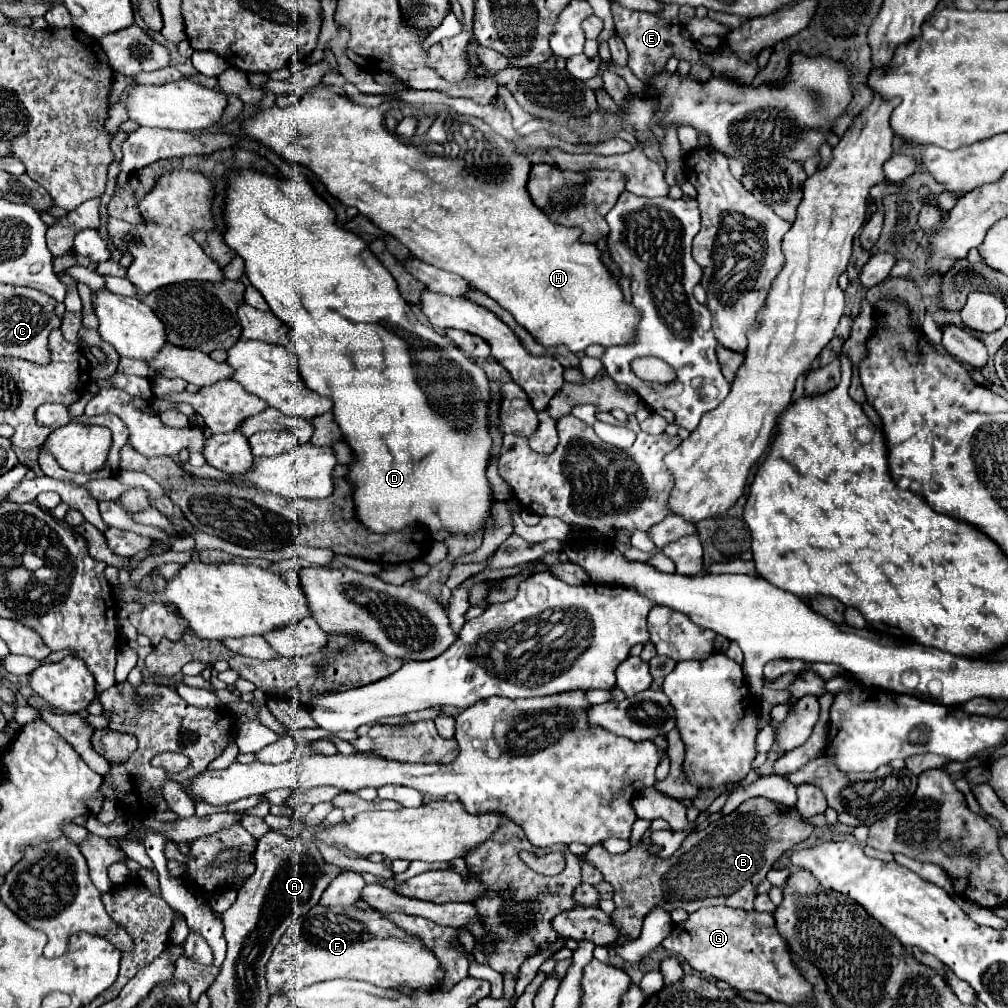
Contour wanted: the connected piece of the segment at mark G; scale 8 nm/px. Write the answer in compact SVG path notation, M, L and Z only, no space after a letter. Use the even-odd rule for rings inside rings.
M710 906L690 914L690 924L676 926L662 942L666 950L682 956L696 972L726 980L732 988L754 990L788 1006L812 1002L812 984L792 964L792 954L768 912L744 912L728 906Z

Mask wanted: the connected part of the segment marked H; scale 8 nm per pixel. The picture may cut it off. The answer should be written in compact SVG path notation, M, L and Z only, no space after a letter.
M320 84L307 92L304 98L292 106L292 108L270 108L270 110L260 110L258 114L254 114L246 124L246 134L250 138L256 138L260 140L264 146L272 148L276 154L292 160L292 162L298 162L298 164L304 164L306 168L310 168L320 180L322 184L328 188L328 192L338 198L342 204L346 206L354 206L358 208L366 218L370 218L380 230L384 232L390 232L394 238L398 238L418 260L426 262L426 264L432 264L440 270L446 270L446 272L454 272L458 276L462 276L464 280L470 282L470 286L474 290L480 290L484 294L488 294L490 298L494 298L502 308L510 310L512 316L542 344L542 346L560 346L564 344L570 352L584 352L588 346L592 344L600 344L604 348L608 346L624 346L624 344L630 344L634 342L634 334L636 334L636 326L640 322L640 310L636 310L636 306L632 306L630 302L624 300L622 296L622 290L620 290L620 284L618 284L618 278L614 278L610 274L610 270L606 268L606 264L602 262L602 252L594 246L594 244L582 244L580 242L580 230L572 230L572 228L564 228L560 224L554 224L548 220L548 216L534 206L532 198L528 198L528 190L526 190L526 182L528 182L528 172L530 172L530 158L524 156L524 154L518 154L514 148L512 152L510 150L504 150L500 152L500 164L508 164L506 166L506 172L500 174L500 178L496 182L492 180L486 180L486 174L484 172L478 172L478 170L472 170L466 166L466 160L464 158L452 158L452 156L436 156L436 154L426 154L422 150L418 150L416 146L408 146L408 144L402 144L396 134L394 134L394 124L390 124L386 118L390 114L390 104L382 104L378 108L366 108L366 106L358 106L354 104L352 100L348 98L342 98L335 94L331 94L328 87Z

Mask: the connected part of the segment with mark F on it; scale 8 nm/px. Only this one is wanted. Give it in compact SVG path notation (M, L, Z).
M356 904L350 906L314 906L308 914L300 916L280 938L270 960L266 980L274 990L300 990L304 986L312 986L316 982L334 980L334 978L350 978L350 980L366 980L384 988L410 988L410 990L432 990L444 982L444 970L440 960L432 950L426 950L422 938L406 934L392 920L384 918L378 910L360 910Z

